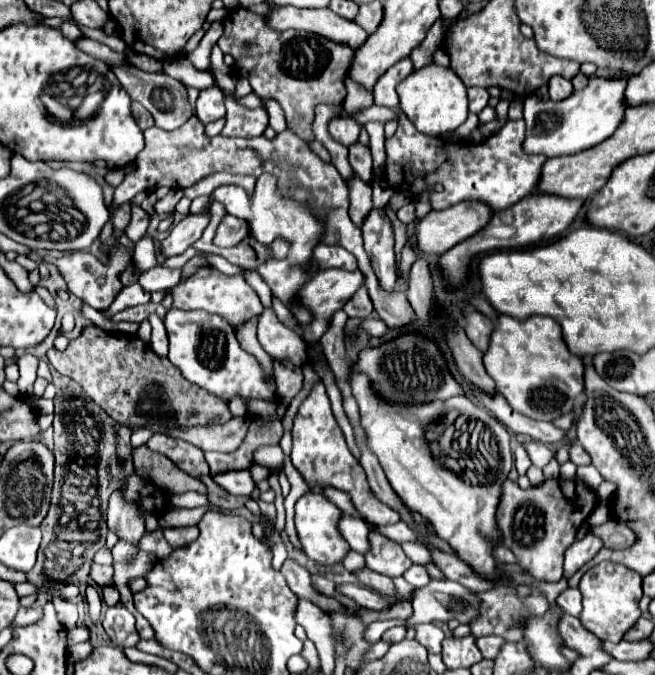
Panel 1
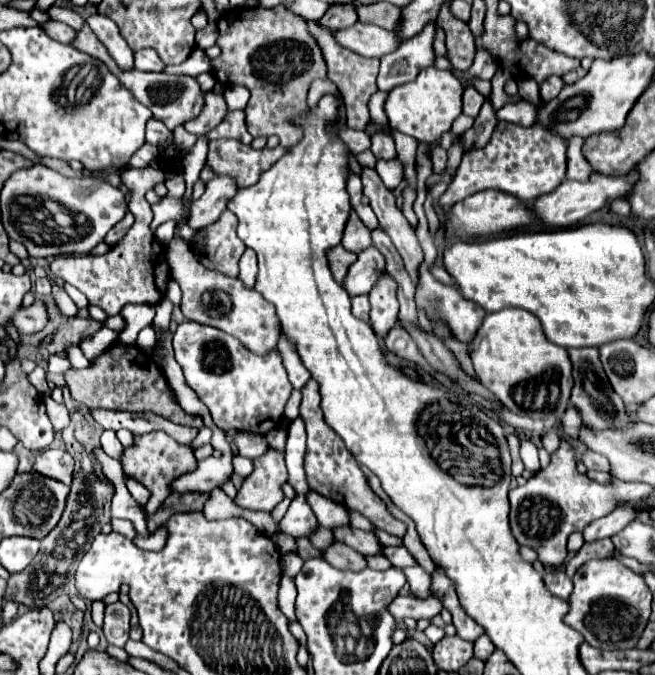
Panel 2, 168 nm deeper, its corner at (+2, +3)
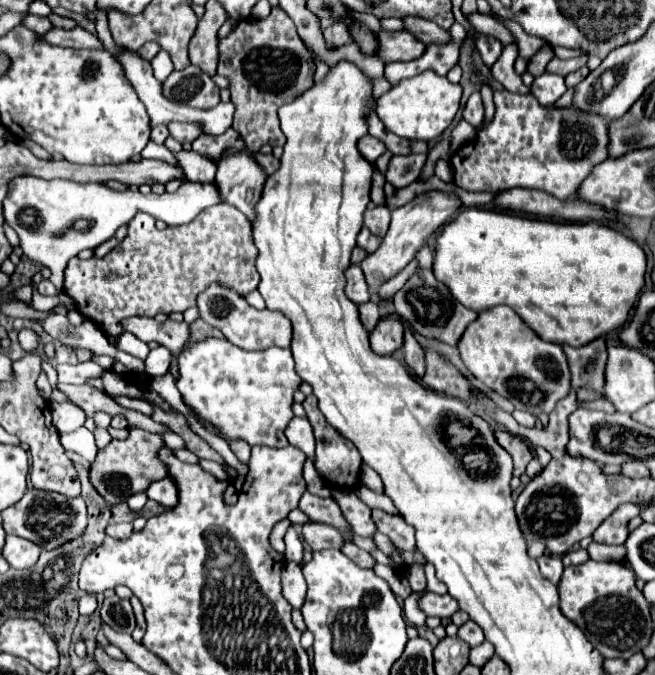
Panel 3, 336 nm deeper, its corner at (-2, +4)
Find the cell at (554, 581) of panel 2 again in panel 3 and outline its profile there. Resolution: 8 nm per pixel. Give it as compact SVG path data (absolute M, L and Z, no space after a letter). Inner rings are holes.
M540 556L538 560L538 566L540 566L540 572L544 578L548 578L552 584L558 584L560 582L560 576L562 576L562 562L558 556Z

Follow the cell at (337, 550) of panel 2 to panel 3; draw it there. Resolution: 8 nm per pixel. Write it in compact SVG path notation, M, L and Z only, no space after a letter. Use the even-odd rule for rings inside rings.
M306 522L302 526L302 538L312 550L322 550L322 548L340 548L342 546L342 536L328 524L318 524L318 522Z

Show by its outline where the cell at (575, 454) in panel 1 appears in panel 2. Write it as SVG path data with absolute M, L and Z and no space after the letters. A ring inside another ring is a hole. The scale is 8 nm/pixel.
M586 449L582 453L582 463L586 465L586 469L598 469L598 471L608 471L610 463L602 453L596 453L592 449Z

